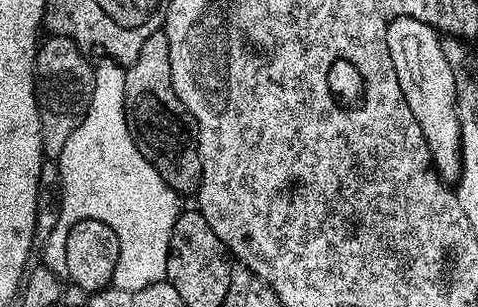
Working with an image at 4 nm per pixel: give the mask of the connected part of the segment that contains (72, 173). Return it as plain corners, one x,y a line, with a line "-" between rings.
102,60
99,66
97,64
93,67
93,86
85,114
56,159
62,181
62,211
60,220
56,220
56,228
52,228
52,236
48,236
48,240
41,247
41,261
53,274
65,275
68,232
80,220
100,220
108,224
108,228
116,232
116,240
120,240
120,256
116,260
112,284
116,288
135,290
148,288
148,284
156,284
165,279
172,228
182,214
184,203
178,191
173,190
163,180
158,169
142,155
140,148
136,148
132,140
124,112
125,79
125,69
117,62

